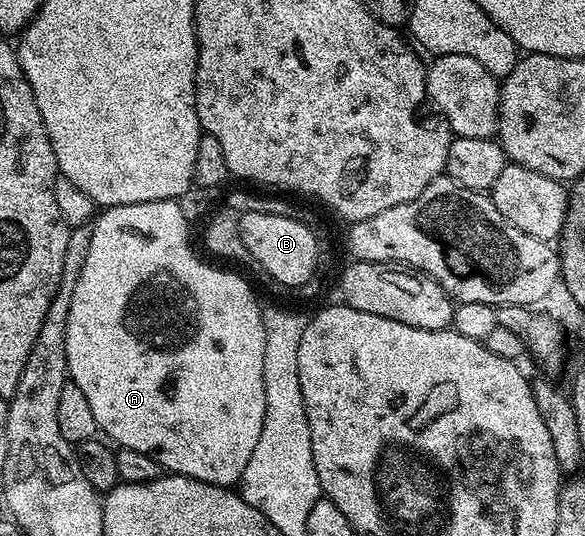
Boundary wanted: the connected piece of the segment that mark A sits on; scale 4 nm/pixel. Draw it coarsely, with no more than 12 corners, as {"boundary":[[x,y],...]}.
{"boundary":[[177,201],[93,219],[69,381],[115,447],[241,483],[263,307]]}

